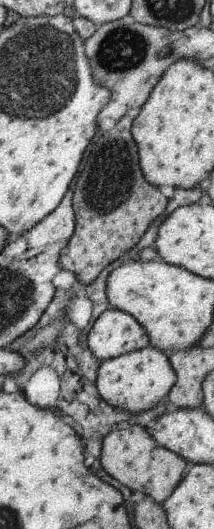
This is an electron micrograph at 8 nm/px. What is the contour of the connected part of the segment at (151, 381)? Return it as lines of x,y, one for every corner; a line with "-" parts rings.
148,345
114,359
101,361
95,378
95,389
98,397
116,410
124,409
128,413
139,414
156,405
166,404
174,382
175,373
169,364
169,356

